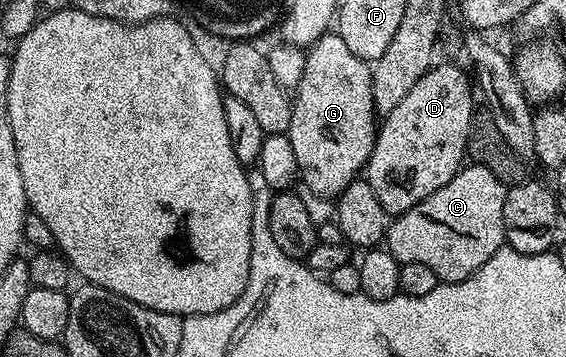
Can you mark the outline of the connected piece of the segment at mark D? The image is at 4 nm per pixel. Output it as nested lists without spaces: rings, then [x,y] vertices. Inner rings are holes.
[[[449,62],[442,66],[433,64],[407,96],[380,119],[363,178],[371,184],[379,204],[389,215],[415,208],[419,200],[427,200],[431,192],[443,188],[462,169],[467,158],[469,128],[475,117],[473,90],[470,75],[468,78],[459,67]]]

